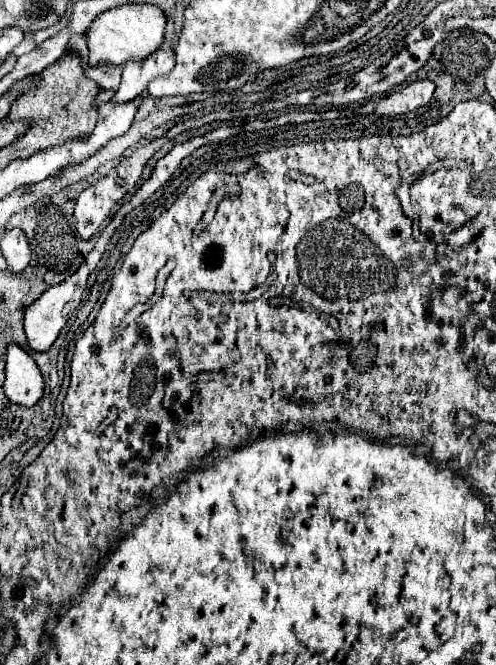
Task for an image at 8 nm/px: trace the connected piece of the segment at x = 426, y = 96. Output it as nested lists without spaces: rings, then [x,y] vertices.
[[[430,80],[410,82],[402,90],[378,98],[376,100],[376,114],[394,116],[394,114],[412,112],[420,106],[426,106],[430,102],[432,94],[434,94],[434,84]]]

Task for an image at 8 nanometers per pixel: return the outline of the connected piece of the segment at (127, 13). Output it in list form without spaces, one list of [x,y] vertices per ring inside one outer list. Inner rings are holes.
[[[126,4],[102,12],[86,30],[86,44],[90,50],[88,66],[98,66],[100,62],[126,64],[128,60],[144,60],[164,42],[164,26],[164,12],[152,4]]]

